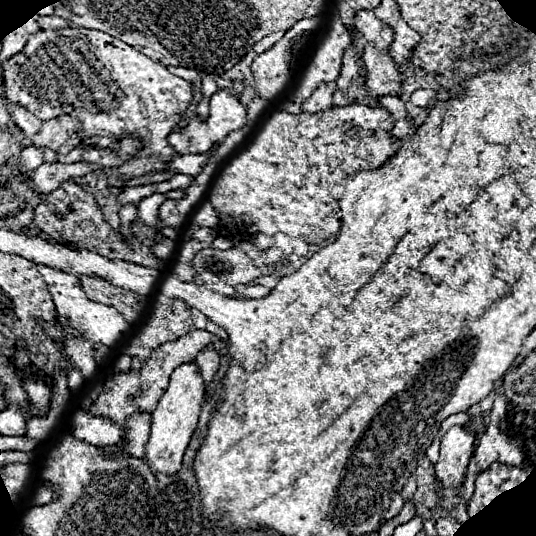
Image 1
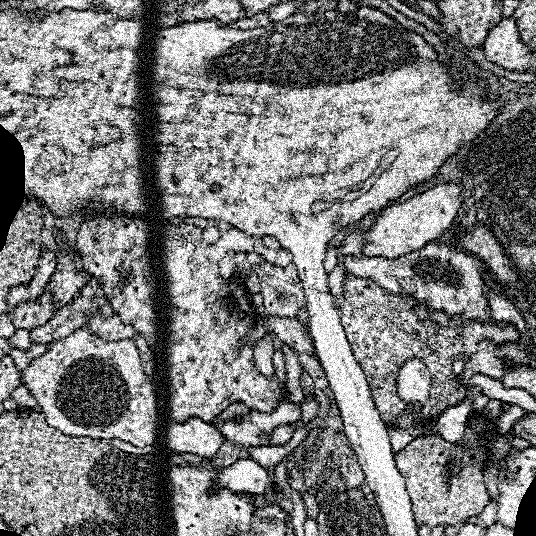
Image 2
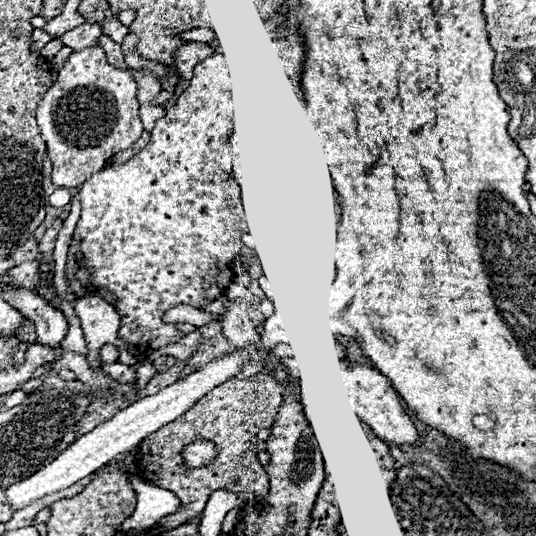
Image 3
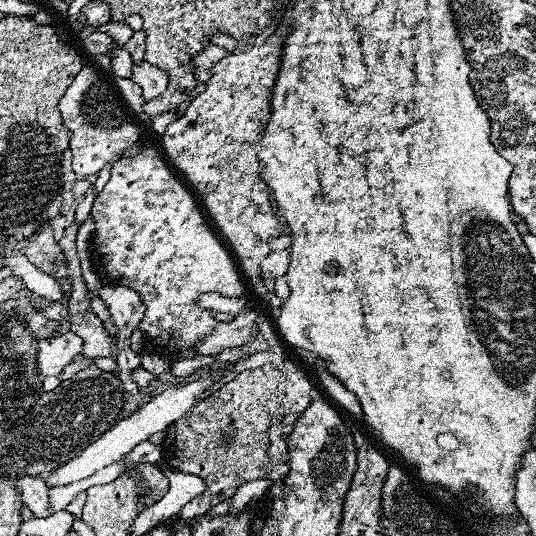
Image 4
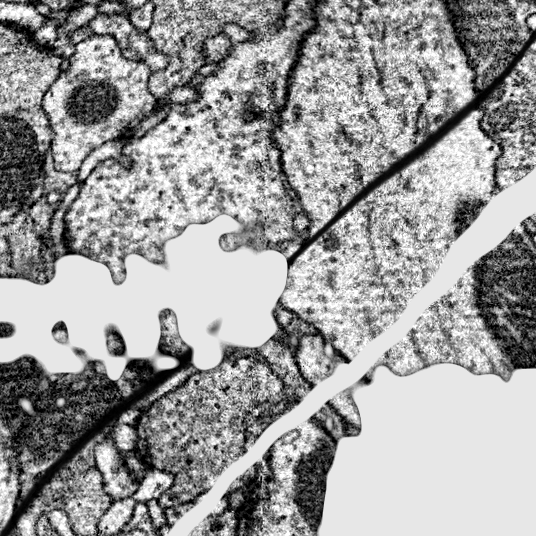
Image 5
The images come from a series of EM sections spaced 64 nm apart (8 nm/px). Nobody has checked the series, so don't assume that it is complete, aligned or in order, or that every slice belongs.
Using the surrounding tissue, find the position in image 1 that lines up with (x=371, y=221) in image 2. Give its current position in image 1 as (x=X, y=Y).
(x=212, y=382)

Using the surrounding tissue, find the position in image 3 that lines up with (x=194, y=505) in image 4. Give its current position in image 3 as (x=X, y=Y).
(x=167, y=518)

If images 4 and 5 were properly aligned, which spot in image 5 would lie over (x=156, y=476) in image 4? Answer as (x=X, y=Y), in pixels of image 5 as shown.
(x=129, y=466)

